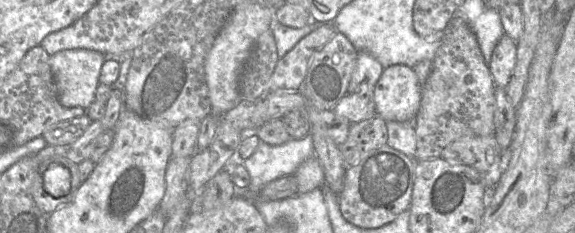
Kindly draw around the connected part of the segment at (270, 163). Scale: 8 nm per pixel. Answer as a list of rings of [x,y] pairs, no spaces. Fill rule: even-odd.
[[[310,134],[277,146],[259,141],[254,153],[242,161],[250,175],[247,188],[250,197],[256,196],[269,182],[294,175],[299,165],[313,156],[315,150]]]

